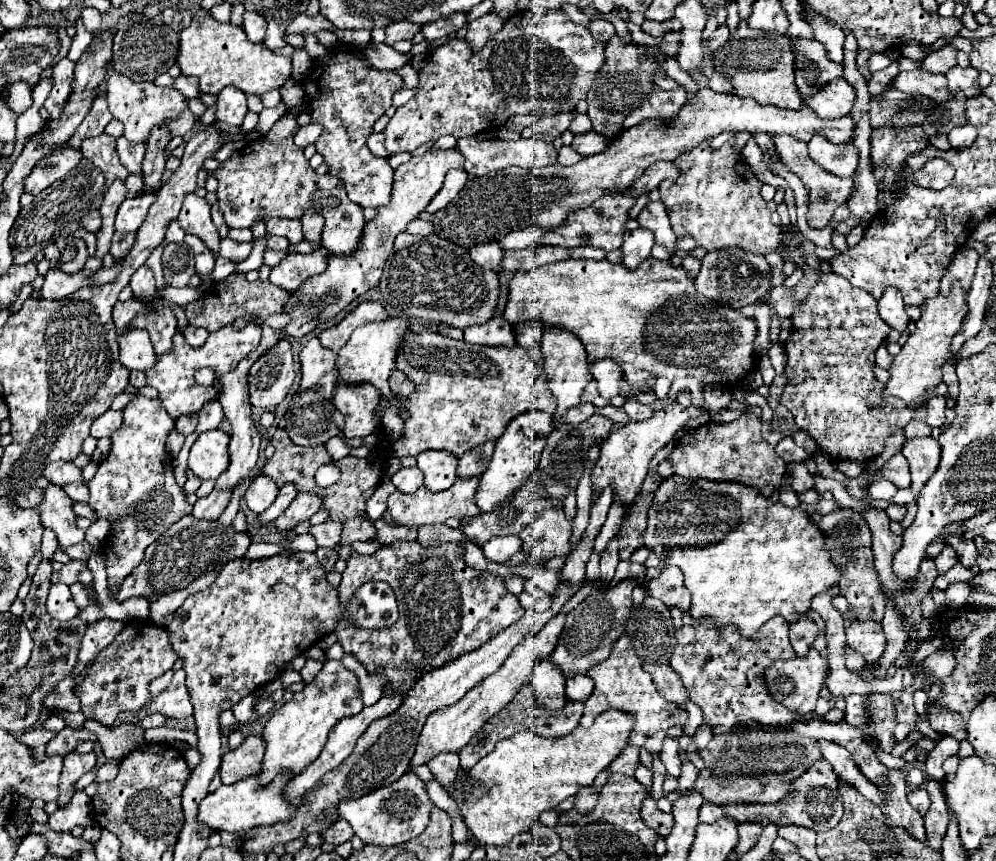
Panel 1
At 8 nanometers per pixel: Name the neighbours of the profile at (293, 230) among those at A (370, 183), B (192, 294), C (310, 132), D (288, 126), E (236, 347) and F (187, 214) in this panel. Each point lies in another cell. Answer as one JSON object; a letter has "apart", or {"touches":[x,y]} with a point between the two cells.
{"A":"apart","B":"apart","C":"apart","D":{"touches":[283,217]},"E":"apart","F":"apart"}

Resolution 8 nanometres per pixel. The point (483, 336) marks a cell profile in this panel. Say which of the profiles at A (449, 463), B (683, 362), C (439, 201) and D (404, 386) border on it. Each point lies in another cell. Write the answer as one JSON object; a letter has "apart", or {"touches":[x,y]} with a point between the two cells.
{"A":"apart","B":{"touches":[508,322]},"C":"apart","D":"apart"}

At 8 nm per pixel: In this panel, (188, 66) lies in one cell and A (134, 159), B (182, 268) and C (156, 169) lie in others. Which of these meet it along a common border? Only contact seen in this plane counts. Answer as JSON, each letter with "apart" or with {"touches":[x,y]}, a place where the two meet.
{"A":"apart","B":"apart","C":"apart"}

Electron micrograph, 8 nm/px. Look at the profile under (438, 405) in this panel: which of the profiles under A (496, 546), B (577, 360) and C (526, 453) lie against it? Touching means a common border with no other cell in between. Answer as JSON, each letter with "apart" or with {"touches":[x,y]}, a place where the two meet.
{"A":"apart","B":{"touches":[545,381]},"C":{"touches":[519,414]}}

